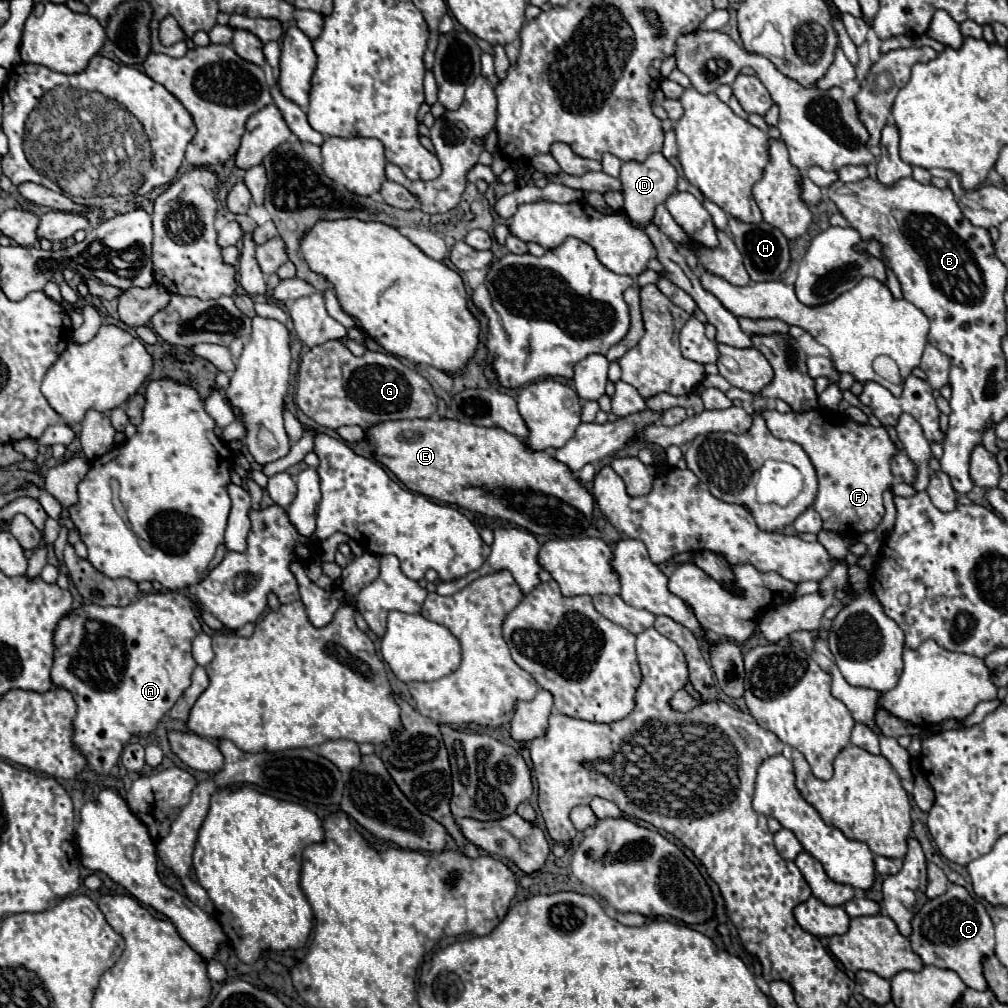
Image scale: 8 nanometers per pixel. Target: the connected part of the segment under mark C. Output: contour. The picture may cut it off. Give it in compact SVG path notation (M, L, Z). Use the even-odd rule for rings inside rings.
M952 884L946 894L928 900L912 920L910 942L924 964L956 972L968 988L988 988L982 976L982 958L994 952L994 926L984 906L966 888Z

